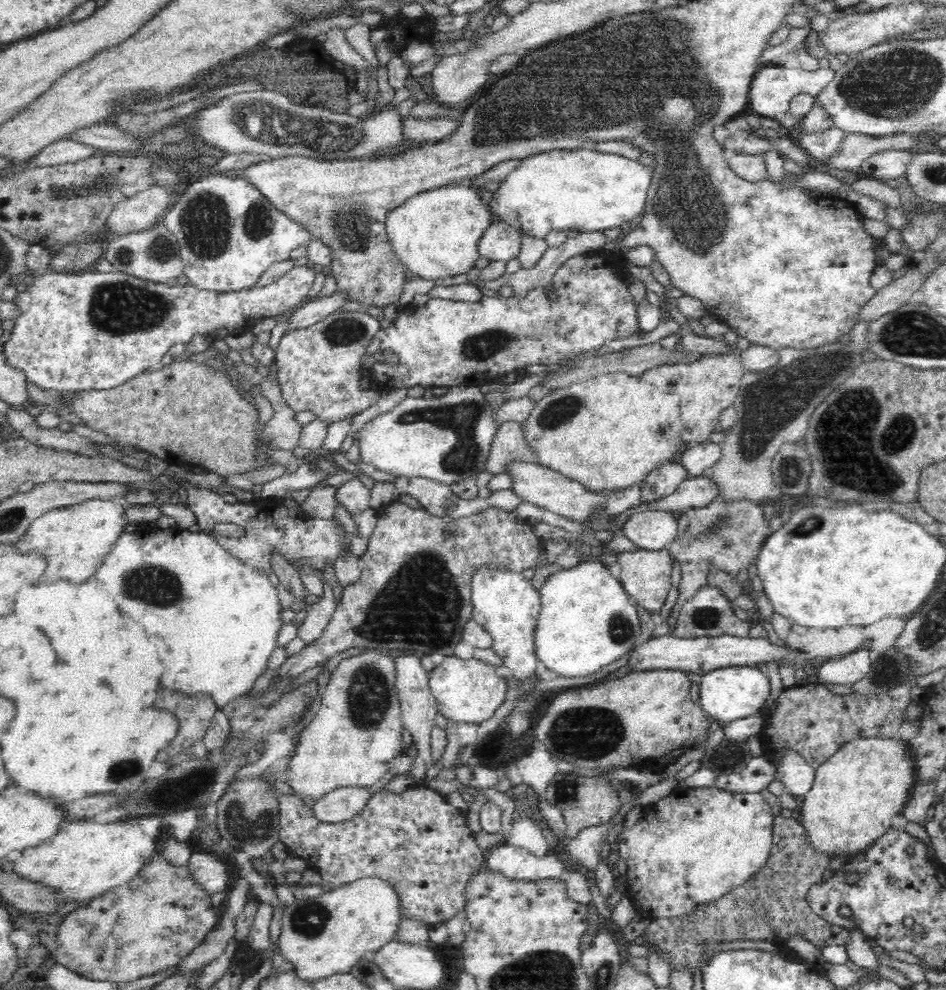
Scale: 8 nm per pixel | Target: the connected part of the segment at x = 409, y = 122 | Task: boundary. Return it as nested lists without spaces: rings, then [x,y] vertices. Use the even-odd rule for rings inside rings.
[[[440,116],[436,119],[406,117],[401,123],[401,133],[407,143],[440,141],[452,134],[459,120],[452,116]]]

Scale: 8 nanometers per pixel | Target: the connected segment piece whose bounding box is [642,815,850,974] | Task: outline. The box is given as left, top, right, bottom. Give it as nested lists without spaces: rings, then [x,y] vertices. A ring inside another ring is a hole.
[[[773,816],[773,843],[764,866],[744,884],[730,890],[718,900],[704,902],[692,914],[676,918],[656,918],[644,930],[642,939],[658,952],[666,953],[671,971],[704,969],[714,953],[703,954],[702,942],[733,942],[736,940],[761,940],[783,947],[789,938],[800,936],[818,949],[845,945],[850,931],[818,916],[808,904],[806,894],[812,885],[828,874],[832,855],[816,850],[807,837],[807,830],[793,817]]]

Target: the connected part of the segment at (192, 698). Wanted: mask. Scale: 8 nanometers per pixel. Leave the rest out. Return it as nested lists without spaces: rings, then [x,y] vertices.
[[[170,690],[158,694],[154,706],[174,713],[180,724],[172,742],[156,754],[156,760],[165,763],[176,759],[184,750],[188,750],[194,742],[202,738],[210,727],[212,718],[220,710],[212,701],[212,697],[204,696],[202,693],[172,694]]]

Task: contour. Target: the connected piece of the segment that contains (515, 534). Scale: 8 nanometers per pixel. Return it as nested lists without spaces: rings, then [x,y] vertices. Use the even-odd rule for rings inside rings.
[[[396,500],[382,505],[377,510],[377,516],[376,528],[367,541],[367,550],[359,558],[360,580],[343,590],[324,632],[299,653],[289,656],[282,666],[264,671],[249,690],[251,694],[270,691],[278,676],[297,678],[308,668],[328,661],[346,648],[356,648],[356,646],[365,649],[374,648],[378,652],[386,648],[398,648],[408,652],[422,652],[424,655],[440,652],[445,656],[452,656],[456,644],[461,640],[464,625],[472,614],[471,576],[476,569],[482,569],[484,565],[494,565],[521,573],[527,568],[541,567],[540,556],[543,553],[544,541],[534,534],[530,523],[519,520],[511,511],[507,512],[500,507],[488,507],[468,518],[455,520],[448,517],[434,517],[424,508],[410,508],[400,500]]]

